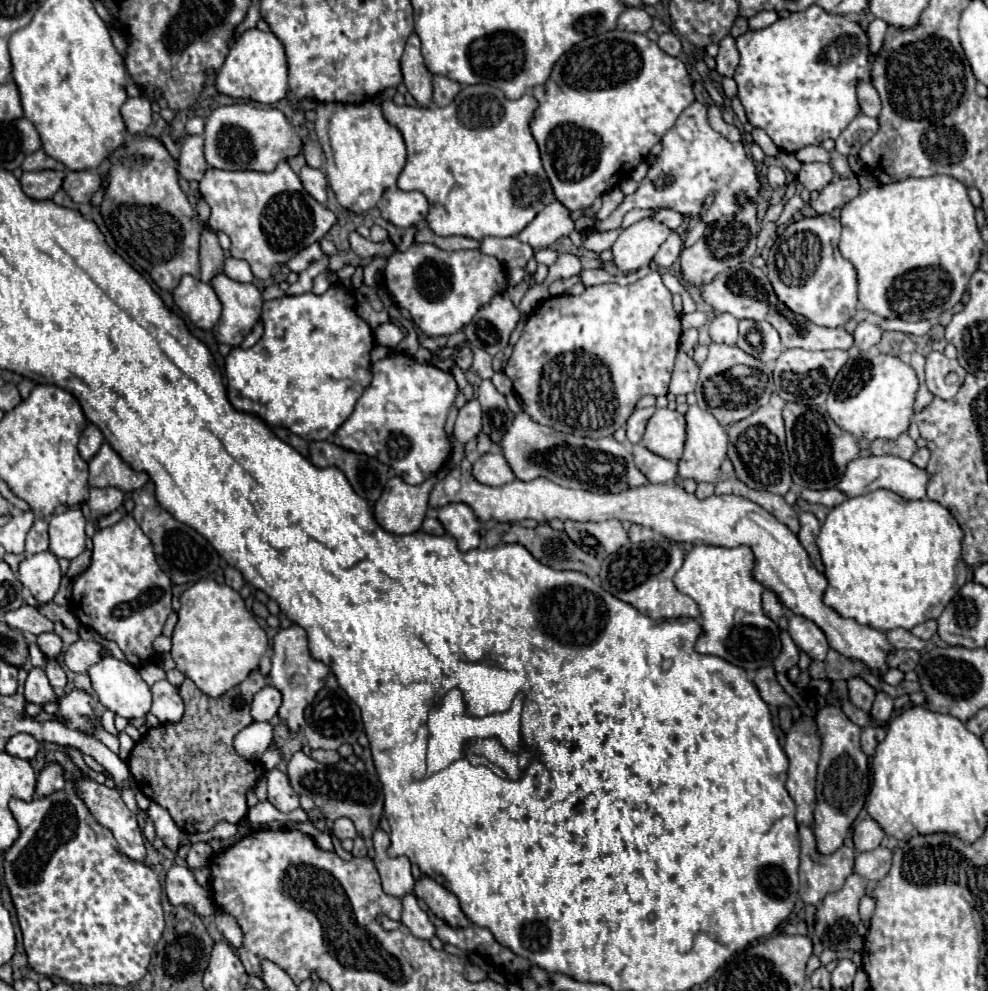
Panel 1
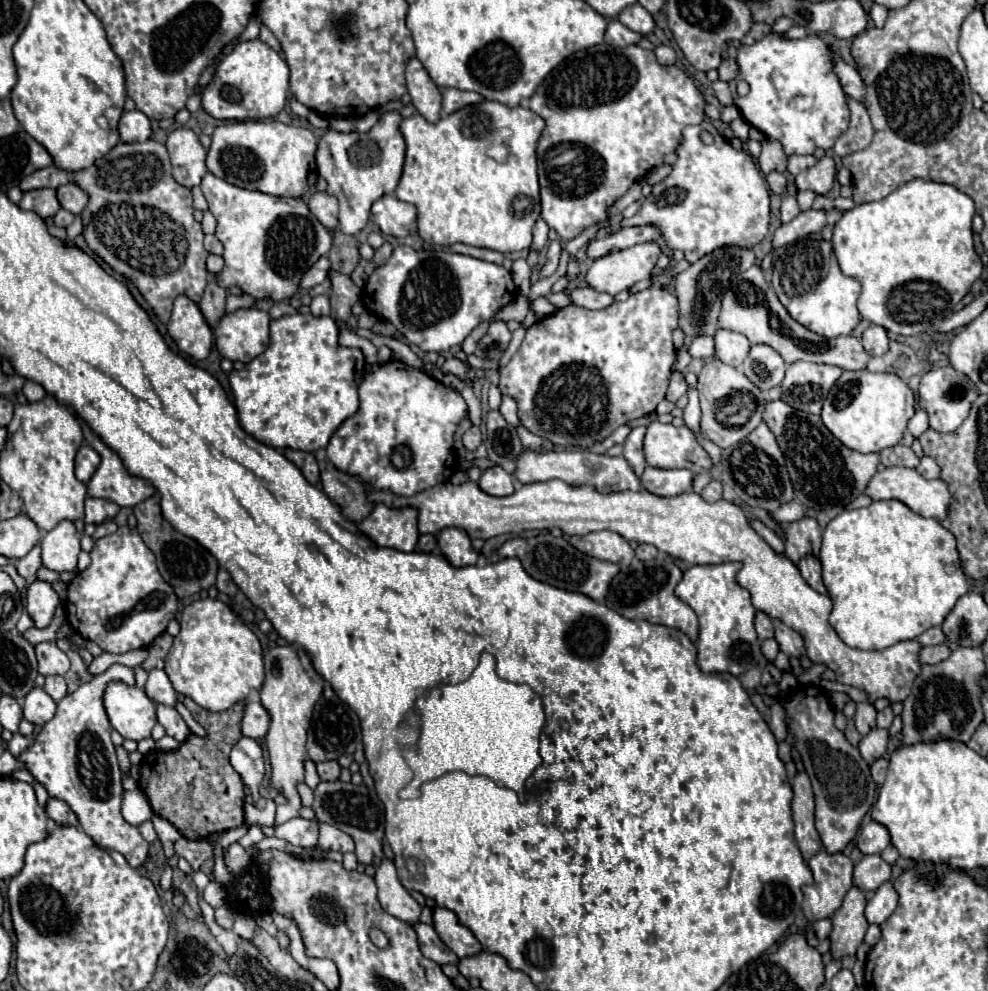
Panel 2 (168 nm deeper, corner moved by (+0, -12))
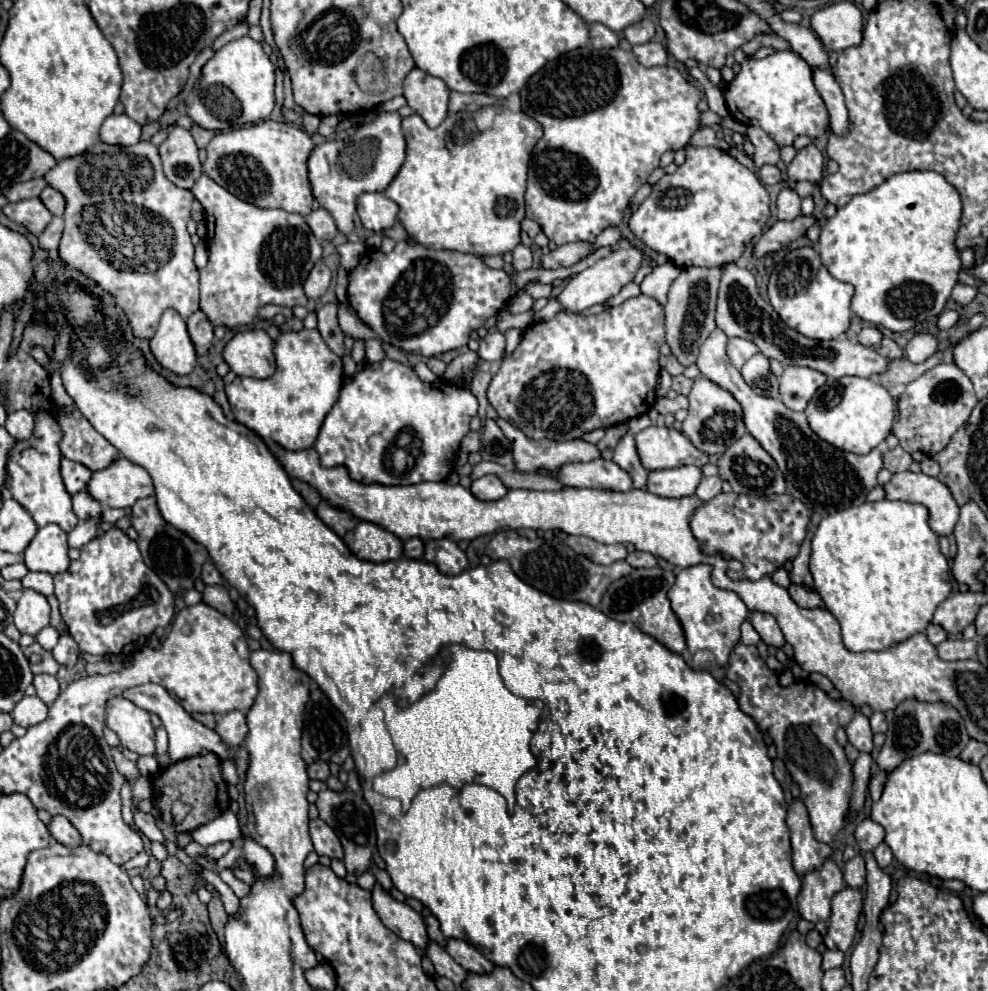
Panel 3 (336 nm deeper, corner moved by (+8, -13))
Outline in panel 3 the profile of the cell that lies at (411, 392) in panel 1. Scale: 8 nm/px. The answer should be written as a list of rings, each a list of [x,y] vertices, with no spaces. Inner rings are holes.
[[[384,359],[366,365],[352,383],[340,389],[338,401],[326,415],[314,449],[324,467],[346,467],[350,477],[360,483],[414,485],[422,481],[444,481],[454,463],[462,437],[470,431],[470,419],[478,411],[478,401],[468,387],[456,387],[444,379],[424,383],[412,367]]]

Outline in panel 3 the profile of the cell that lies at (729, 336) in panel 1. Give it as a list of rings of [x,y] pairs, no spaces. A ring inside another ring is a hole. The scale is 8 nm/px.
[[[732,337],[732,339],[728,341],[728,357],[730,357],[732,365],[738,367],[738,369],[740,369],[752,355],[756,355],[756,353],[760,353],[760,349],[758,349],[752,341],[748,341],[748,339]]]

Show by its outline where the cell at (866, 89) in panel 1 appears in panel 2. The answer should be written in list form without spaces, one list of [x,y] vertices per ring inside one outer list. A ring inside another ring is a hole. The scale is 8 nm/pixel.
[[[836,58],[836,74],[840,78],[840,84],[842,84],[846,96],[852,96],[852,100],[856,100],[856,102],[864,102],[864,96],[866,96],[864,82],[862,82],[860,74],[852,66],[848,66],[842,58]]]

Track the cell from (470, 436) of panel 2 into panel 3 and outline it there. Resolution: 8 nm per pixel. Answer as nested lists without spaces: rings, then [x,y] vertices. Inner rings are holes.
[[[470,431],[470,433],[462,439],[460,449],[462,449],[464,453],[476,453],[476,451],[480,451],[480,433],[478,433],[478,431]]]

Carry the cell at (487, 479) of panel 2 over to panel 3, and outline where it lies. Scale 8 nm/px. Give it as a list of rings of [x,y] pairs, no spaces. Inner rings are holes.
[[[484,475],[476,481],[472,481],[470,491],[480,501],[496,501],[508,493],[508,489],[502,485],[502,481],[496,475]]]

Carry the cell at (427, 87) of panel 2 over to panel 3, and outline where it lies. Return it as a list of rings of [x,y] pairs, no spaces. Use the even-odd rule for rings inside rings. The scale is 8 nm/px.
[[[412,69],[404,79],[404,97],[428,127],[438,127],[448,115],[450,89],[442,79],[420,69]]]

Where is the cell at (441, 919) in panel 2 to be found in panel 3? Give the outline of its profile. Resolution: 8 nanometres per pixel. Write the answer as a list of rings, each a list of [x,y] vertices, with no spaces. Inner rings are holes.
[[[448,939],[448,947],[446,951],[452,955],[452,959],[456,963],[460,963],[466,971],[470,973],[478,973],[478,975],[488,975],[492,973],[494,965],[472,945],[468,945],[466,941],[460,939]]]

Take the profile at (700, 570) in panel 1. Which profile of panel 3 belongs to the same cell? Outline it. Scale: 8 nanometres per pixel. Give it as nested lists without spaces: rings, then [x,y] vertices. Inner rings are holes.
[[[694,565],[682,569],[676,575],[676,583],[668,591],[668,599],[672,603],[672,611],[676,613],[684,629],[688,653],[694,655],[700,649],[708,649],[714,653],[716,665],[724,667],[728,663],[732,647],[740,641],[740,625],[748,617],[748,609],[742,599],[734,591],[718,589],[712,585],[710,565]]]

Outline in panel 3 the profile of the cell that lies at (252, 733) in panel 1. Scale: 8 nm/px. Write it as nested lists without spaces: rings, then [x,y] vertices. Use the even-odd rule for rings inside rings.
[[[146,683],[146,685],[136,685],[132,689],[124,689],[122,691],[122,697],[132,701],[134,705],[142,707],[142,709],[148,709],[152,713],[156,713],[160,719],[162,719],[162,725],[166,727],[168,731],[168,739],[170,739],[170,745],[168,745],[168,751],[170,751],[170,757],[174,761],[182,761],[182,759],[188,759],[188,757],[194,757],[194,755],[200,755],[202,749],[206,751],[212,751],[216,753],[218,757],[222,759],[228,759],[232,755],[232,749],[228,745],[222,743],[222,739],[212,731],[208,729],[206,725],[202,725],[200,721],[196,721],[190,713],[184,711],[184,707],[160,685],[156,683]]]

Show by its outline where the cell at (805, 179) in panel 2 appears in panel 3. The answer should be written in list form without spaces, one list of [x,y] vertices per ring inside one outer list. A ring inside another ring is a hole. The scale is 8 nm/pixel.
[[[808,145],[796,153],[792,163],[788,165],[788,177],[792,181],[810,181],[818,183],[822,179],[824,157],[816,149],[816,145]]]

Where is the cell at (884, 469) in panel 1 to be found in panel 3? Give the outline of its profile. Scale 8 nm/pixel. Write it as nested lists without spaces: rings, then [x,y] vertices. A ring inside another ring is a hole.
[[[896,473],[890,483],[886,483],[886,499],[920,503],[930,511],[930,527],[940,537],[952,535],[958,521],[958,505],[950,489],[936,477],[924,473]]]

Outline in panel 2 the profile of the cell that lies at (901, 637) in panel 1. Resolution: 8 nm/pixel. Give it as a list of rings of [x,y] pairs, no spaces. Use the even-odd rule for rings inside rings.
[[[938,644],[938,646],[926,646],[918,652],[918,660],[922,664],[938,664],[942,660],[946,660],[950,656],[950,648],[944,646],[944,644]]]

